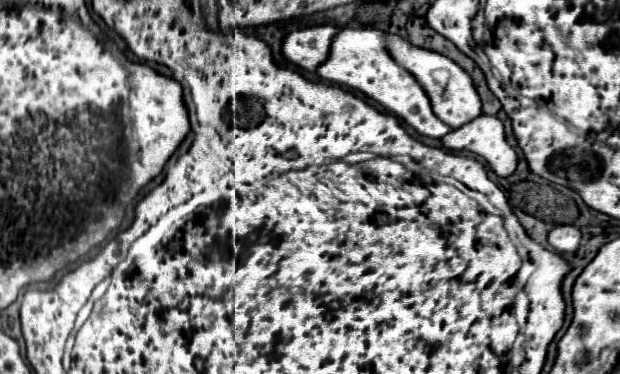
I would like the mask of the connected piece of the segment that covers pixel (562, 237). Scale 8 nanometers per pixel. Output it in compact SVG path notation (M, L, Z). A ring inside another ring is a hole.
M557 225L549 233L549 245L559 253L573 253L579 247L581 231L573 225Z

